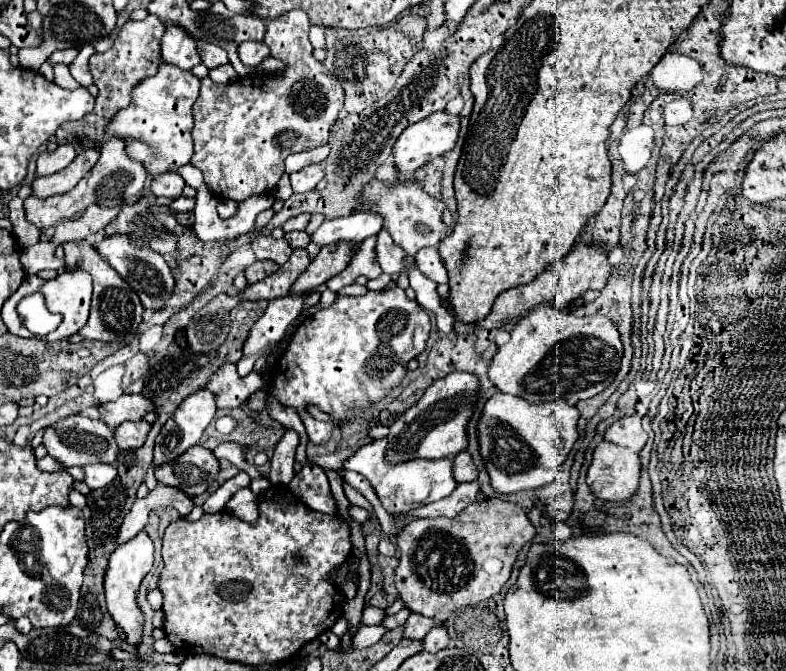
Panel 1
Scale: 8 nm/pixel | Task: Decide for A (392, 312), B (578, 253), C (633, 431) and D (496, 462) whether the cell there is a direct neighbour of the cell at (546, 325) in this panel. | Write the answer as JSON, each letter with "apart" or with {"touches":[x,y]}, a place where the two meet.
{"A":"apart","B":{"touches":[536,306]},"C":"apart","D":{"touches":[539,402]}}

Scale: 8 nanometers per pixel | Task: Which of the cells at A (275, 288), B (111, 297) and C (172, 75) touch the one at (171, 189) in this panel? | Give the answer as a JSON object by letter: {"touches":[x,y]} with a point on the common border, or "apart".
{"A":"apart","B":"apart","C":{"touches":[164,172]}}

